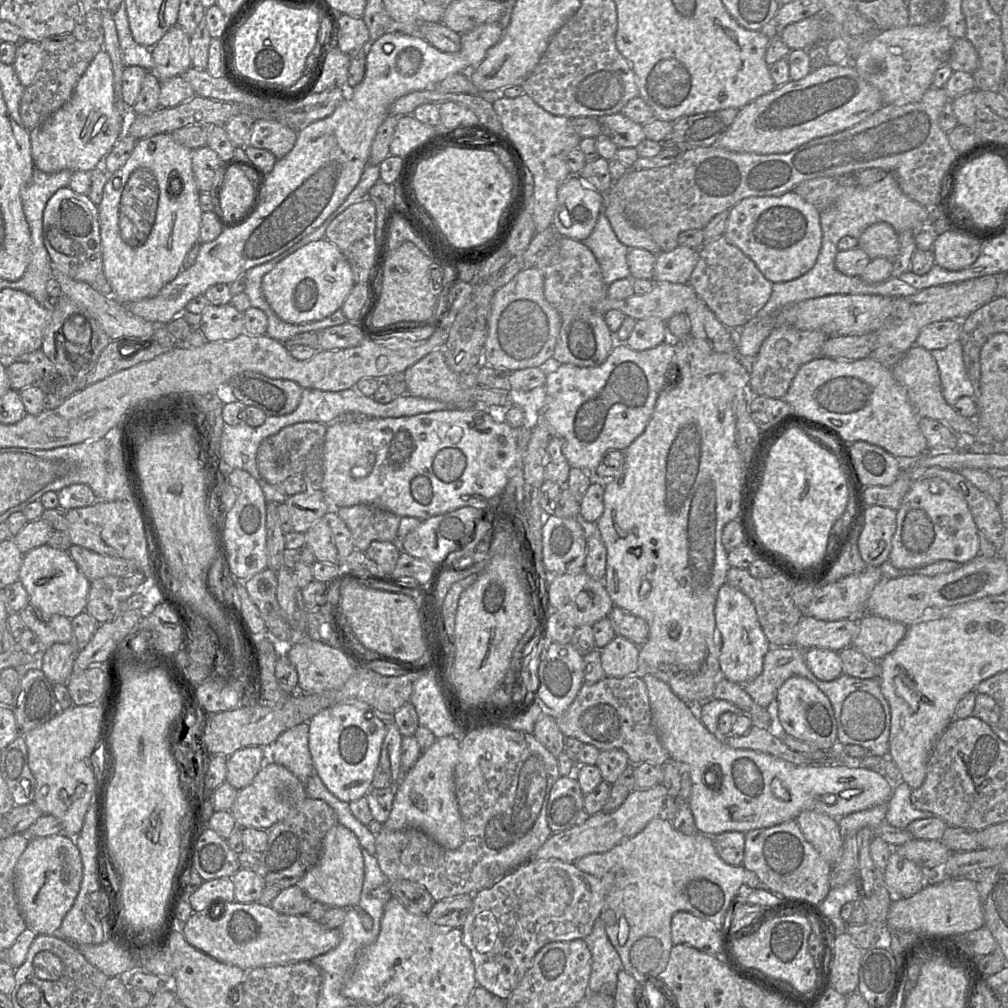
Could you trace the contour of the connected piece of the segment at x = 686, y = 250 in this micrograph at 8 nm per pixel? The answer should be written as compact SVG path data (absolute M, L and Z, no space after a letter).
M679 245L670 252L660 252L656 255L654 282L688 283L698 255L698 249Z

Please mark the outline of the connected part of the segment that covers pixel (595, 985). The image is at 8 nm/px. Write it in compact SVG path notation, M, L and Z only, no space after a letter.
M599 917L591 933L584 939L592 956L588 993L614 996L618 972L623 968L621 958L611 944L602 919Z

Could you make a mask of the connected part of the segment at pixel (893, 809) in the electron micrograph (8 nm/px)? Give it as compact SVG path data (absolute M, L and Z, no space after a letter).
M905 782L894 784L893 794L888 801L886 822L890 825L905 829L918 819L932 818L935 815L930 811L919 810L911 802L912 788Z

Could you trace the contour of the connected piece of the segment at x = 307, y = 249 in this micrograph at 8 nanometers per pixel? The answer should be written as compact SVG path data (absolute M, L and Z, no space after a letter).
M325 237L312 241L277 263L262 278L263 295L287 323L301 324L322 320L340 309L354 287L351 266L339 248Z

